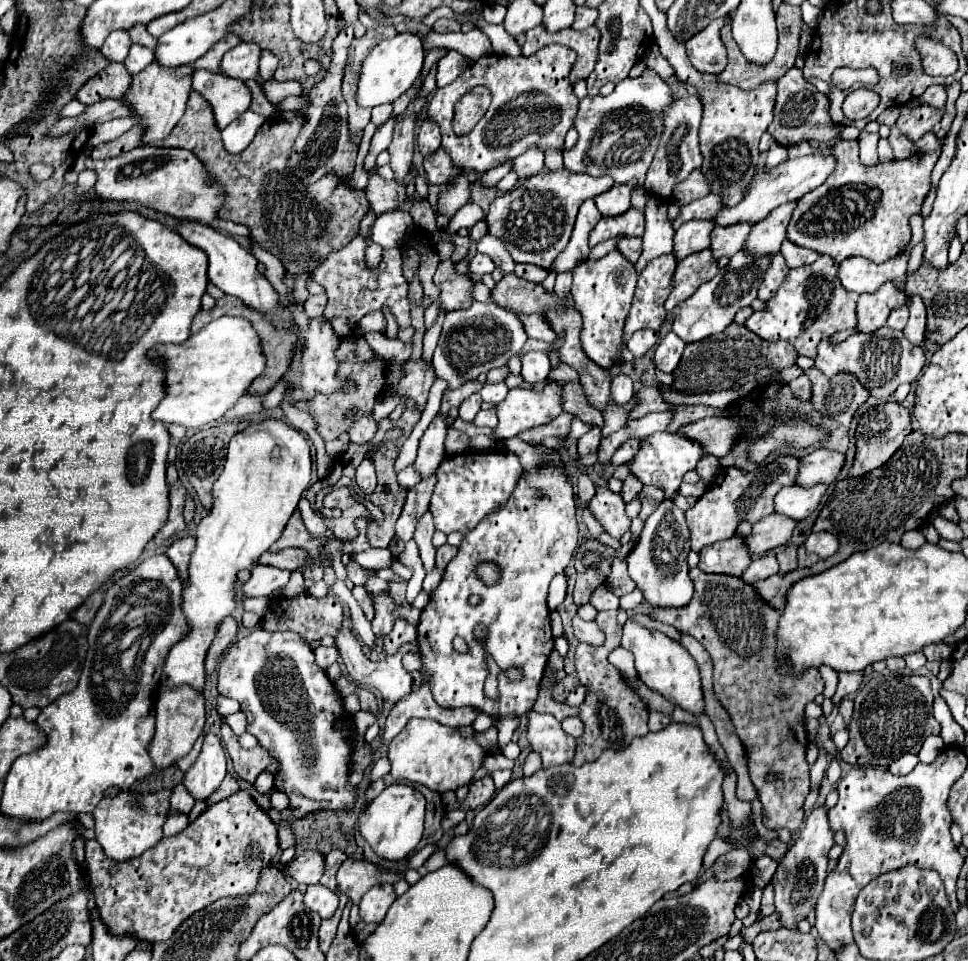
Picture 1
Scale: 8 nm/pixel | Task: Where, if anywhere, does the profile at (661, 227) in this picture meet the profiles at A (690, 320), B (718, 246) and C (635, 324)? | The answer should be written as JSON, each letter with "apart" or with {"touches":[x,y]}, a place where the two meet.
{"A":"apart","B":"apart","C":{"touches":[652,260]}}

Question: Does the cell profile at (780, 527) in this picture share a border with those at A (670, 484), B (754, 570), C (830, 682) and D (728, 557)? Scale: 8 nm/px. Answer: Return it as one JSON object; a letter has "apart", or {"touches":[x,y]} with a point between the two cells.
{"A":"apart","B":{"touches":[767,552]},"C":"apart","D":{"touches":[746,545]}}

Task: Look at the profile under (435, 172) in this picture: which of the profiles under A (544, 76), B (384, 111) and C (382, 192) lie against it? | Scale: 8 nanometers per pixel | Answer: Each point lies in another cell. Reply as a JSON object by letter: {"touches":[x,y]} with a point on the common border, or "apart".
{"A":{"touches":[452,159]},"B":"apart","C":"apart"}

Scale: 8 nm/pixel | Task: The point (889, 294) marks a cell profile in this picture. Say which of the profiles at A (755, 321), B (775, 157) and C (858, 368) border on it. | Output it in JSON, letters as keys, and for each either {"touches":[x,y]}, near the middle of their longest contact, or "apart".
{"A":{"touches":[856,312]},"B":"apart","C":{"touches":[870,332]}}

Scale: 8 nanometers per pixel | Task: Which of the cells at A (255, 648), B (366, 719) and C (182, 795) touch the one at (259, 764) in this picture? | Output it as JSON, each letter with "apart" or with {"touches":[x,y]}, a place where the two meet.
{"A":{"touches":[268,751]},"B":"apart","C":"apart"}

